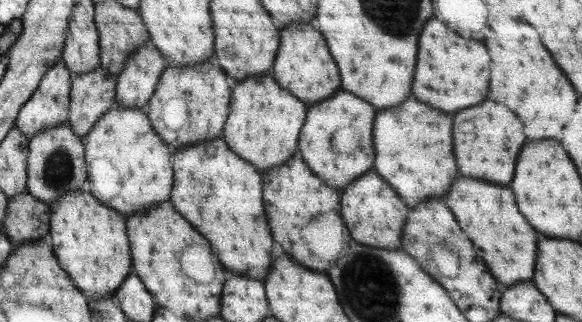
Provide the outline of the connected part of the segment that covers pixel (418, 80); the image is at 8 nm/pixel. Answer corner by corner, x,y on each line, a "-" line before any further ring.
429,19
419,37
419,51
413,77
413,97
437,111
453,113
479,105
487,97
489,57
481,43
461,39
443,23

